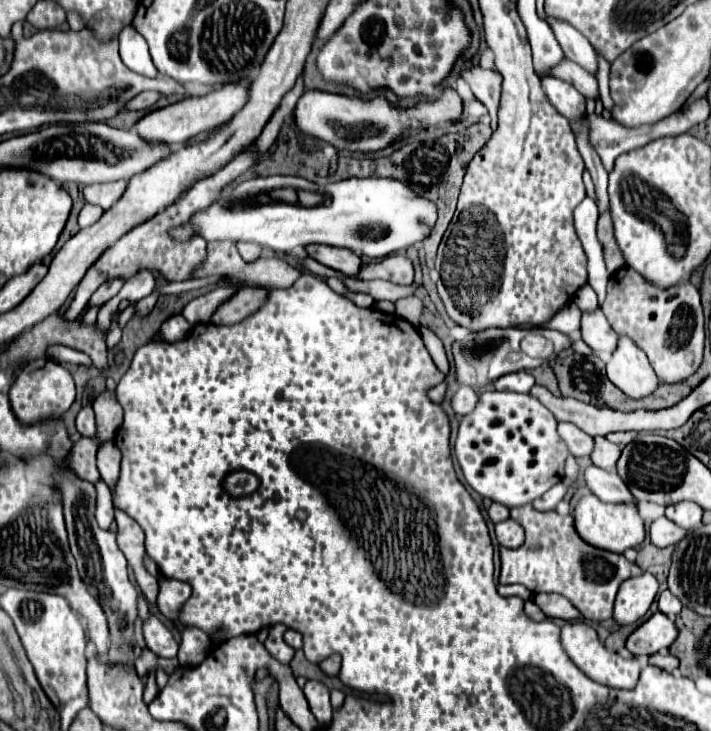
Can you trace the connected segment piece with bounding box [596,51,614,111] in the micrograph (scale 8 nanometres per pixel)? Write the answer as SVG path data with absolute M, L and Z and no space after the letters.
M596 51L598 55L598 84L600 84L600 98L603 103L604 108L611 111L614 102L610 95L610 80L609 80L609 70L610 64L602 58L602 56Z

